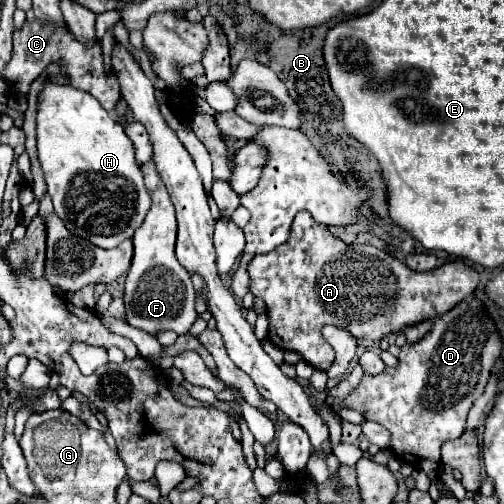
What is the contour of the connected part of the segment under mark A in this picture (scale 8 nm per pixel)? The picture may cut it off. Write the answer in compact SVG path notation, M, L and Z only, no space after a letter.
M301 210L295 216L287 244L281 244L279 248L263 256L255 256L255 260L249 262L247 270L251 276L251 294L261 298L267 306L269 340L277 348L299 352L303 360L317 370L327 370L335 360L333 346L325 342L321 336L321 328L325 324L333 324L337 328L349 330L357 340L363 338L363 340L379 342L381 338L393 332L403 332L407 326L415 326L423 320L433 320L437 316L443 316L445 312L455 308L463 298L473 294L479 282L477 272L459 260L447 262L427 272L413 272L385 250L379 250L371 244L357 244L357 242L347 244L335 238L329 232L329 228L325 224L315 222L307 210Z

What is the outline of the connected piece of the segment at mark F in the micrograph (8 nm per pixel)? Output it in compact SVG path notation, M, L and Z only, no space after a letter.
M153 160L141 166L145 186L151 192L151 208L141 224L141 228L133 234L133 260L125 280L125 322L157 336L163 330L187 330L193 326L197 312L195 312L195 294L193 284L189 280L189 272L177 262L175 258L175 236L177 236L177 222L175 222L175 208L169 200L167 188L159 178Z

